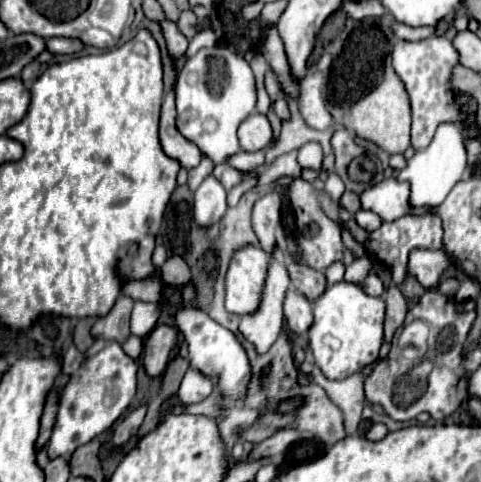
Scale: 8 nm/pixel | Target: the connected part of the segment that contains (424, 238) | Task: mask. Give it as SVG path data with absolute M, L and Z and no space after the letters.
M403 215L395 221L383 223L377 231L373 231L367 239L367 249L371 253L375 253L389 269L393 275L393 281L399 285L403 283L403 279L407 277L407 255L411 249L415 247L423 247L423 249L439 249L443 247L443 227L441 227L441 219L437 215Z

